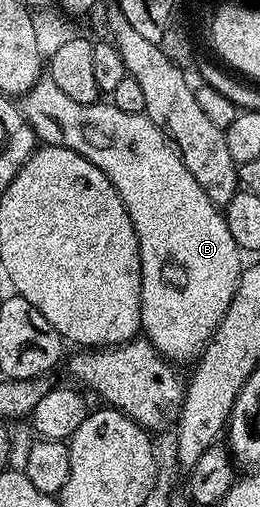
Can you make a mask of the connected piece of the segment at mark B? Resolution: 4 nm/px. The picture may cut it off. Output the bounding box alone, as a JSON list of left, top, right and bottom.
[18,77,242,364]

